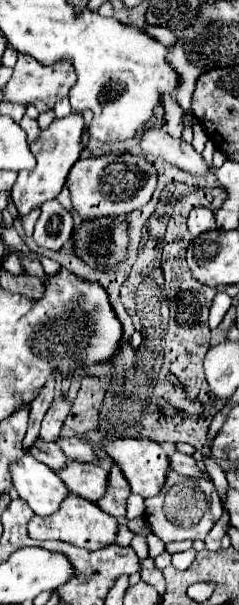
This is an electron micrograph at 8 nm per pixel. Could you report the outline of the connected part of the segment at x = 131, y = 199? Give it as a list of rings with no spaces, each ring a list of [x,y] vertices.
[[[102,155],[94,159],[78,159],[68,175],[68,189],[74,211],[84,221],[100,217],[124,217],[146,205],[156,187],[152,163],[144,155]]]

